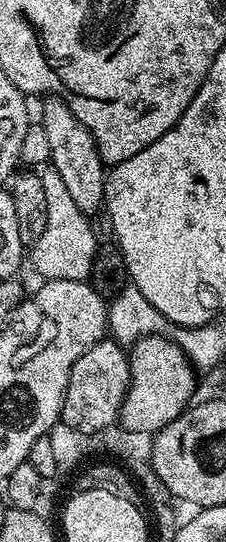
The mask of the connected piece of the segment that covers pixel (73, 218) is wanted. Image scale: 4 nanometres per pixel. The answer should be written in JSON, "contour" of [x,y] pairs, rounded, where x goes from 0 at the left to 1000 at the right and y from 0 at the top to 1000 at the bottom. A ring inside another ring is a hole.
{"contour":[[[208,310],[186,315],[190,338],[199,339],[199,424],[128,461],[128,483],[155,489],[155,498],[177,506],[190,517],[341,517],[345,520],[398,515],[403,500],[416,494],[416,483],[429,467],[420,454],[420,432],[403,426],[389,400],[341,384],[323,362],[305,362],[305,347],[288,347],[288,332],[252,325],[235,310]]]}

